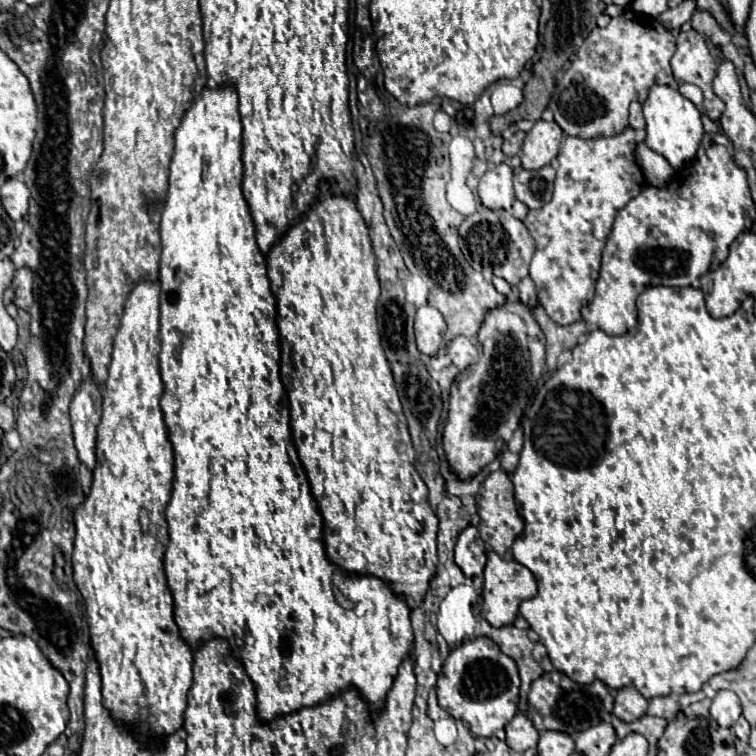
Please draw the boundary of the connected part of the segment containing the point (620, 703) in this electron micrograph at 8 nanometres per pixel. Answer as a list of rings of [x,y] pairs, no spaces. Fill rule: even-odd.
[[[622,687],[616,691],[616,697],[614,697],[614,715],[616,717],[630,723],[630,721],[636,721],[642,715],[646,715],[646,711],[648,711],[648,701],[642,697],[640,691],[636,691],[634,687]]]

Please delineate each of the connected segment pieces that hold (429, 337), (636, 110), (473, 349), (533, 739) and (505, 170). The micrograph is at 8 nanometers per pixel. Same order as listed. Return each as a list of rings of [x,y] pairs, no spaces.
[[[422,305],[416,311],[414,331],[416,331],[418,349],[426,355],[436,355],[440,349],[442,337],[446,333],[446,321],[436,307]]]
[[[632,103],[630,105],[630,127],[632,129],[644,129],[646,121],[642,115],[642,105],[640,103]]]
[[[454,337],[450,343],[448,343],[448,357],[452,359],[452,363],[462,371],[466,367],[470,367],[472,363],[478,361],[478,347],[474,345],[472,339],[468,337]]]
[[[516,713],[514,719],[506,725],[506,743],[514,751],[526,751],[530,747],[536,747],[538,743],[538,731],[524,713]]]
[[[500,163],[494,169],[486,171],[480,179],[478,195],[484,207],[510,211],[516,199],[512,189],[512,167],[508,167],[506,163]]]

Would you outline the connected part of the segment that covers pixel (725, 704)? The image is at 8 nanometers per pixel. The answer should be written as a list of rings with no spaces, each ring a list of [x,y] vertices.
[[[718,691],[710,705],[710,717],[720,727],[732,727],[740,715],[742,715],[740,699],[732,691]]]

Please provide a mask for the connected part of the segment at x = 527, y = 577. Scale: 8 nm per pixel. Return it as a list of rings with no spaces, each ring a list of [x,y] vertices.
[[[488,551],[488,563],[484,567],[484,603],[482,603],[482,617],[492,625],[492,627],[506,627],[512,625],[516,615],[518,615],[518,607],[524,599],[532,599],[536,597],[538,589],[536,589],[536,579],[534,575],[520,563],[516,561],[504,561],[502,557],[498,557],[494,551]]]

